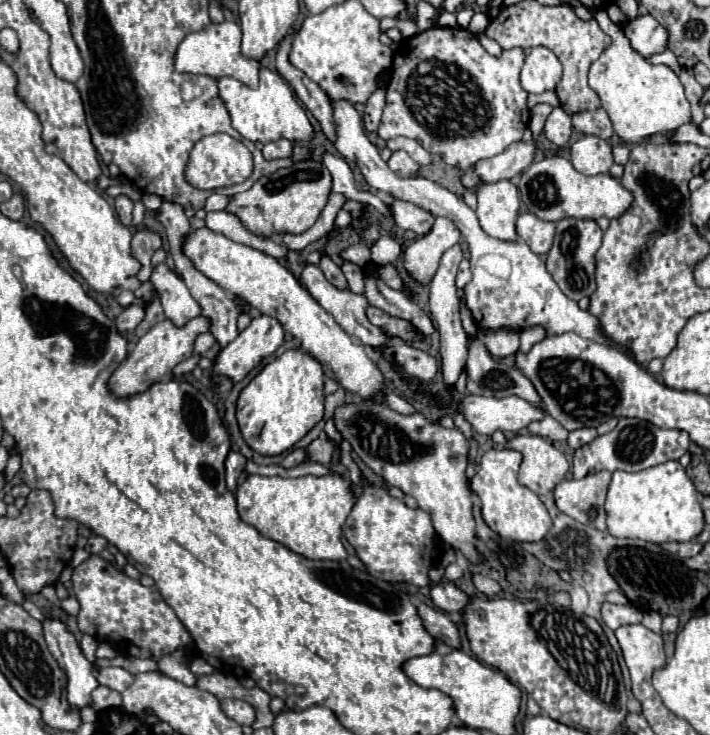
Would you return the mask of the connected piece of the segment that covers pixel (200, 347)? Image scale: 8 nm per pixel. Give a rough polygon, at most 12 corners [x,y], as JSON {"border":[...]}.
{"border":[[210,332],[198,334],[194,354],[206,354],[216,342]]}

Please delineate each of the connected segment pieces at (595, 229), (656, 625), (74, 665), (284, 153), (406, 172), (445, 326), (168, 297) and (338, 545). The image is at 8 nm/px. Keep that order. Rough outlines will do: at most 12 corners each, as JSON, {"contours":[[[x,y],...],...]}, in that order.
{"contours":[[[558,220],[546,266],[580,300],[596,290],[596,220]],[[646,612],[642,624],[660,634],[662,616]],[[44,620],[48,650],[68,674],[72,708],[92,704],[98,686],[66,624]],[[274,140],[264,144],[266,160],[290,158],[292,142]],[[394,152],[388,166],[398,176],[414,176],[418,164],[406,152]],[[452,246],[430,284],[430,312],[440,332],[442,374],[456,384],[468,356],[460,324]],[[166,264],[150,282],[166,318],[182,328],[202,314],[186,284]],[[248,474],[240,518],[310,560],[346,560],[340,474]]]}

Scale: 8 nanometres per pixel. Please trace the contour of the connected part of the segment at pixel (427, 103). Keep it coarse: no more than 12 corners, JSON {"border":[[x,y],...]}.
{"border":[[434,26],[394,52],[378,136],[468,170],[522,140],[522,48]]}

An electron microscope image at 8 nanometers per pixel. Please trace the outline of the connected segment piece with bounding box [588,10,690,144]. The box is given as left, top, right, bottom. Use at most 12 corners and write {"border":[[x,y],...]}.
{"border":[[606,10],[612,38],[590,66],[614,132],[628,144],[690,120],[678,76],[648,64]]}

